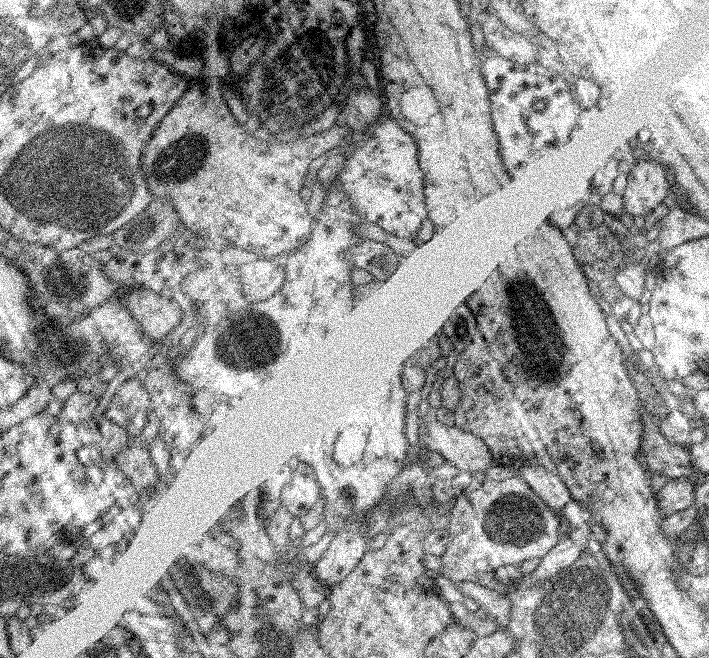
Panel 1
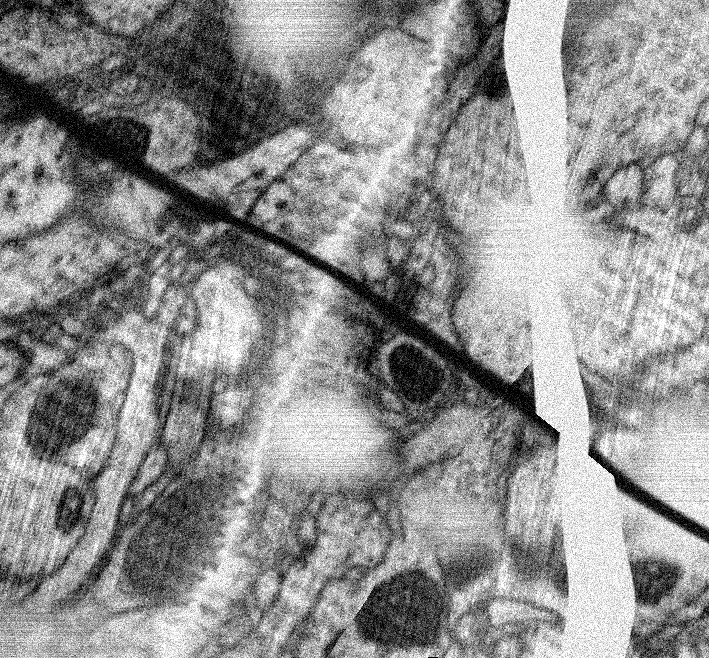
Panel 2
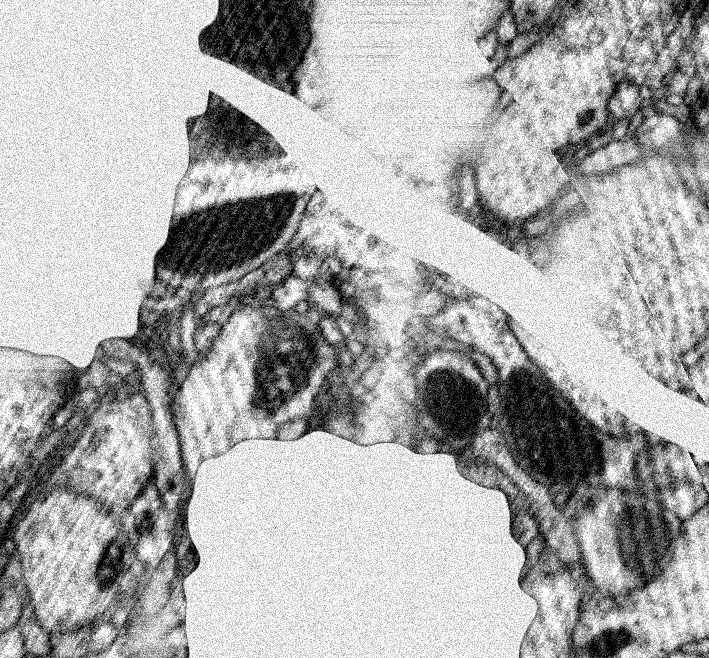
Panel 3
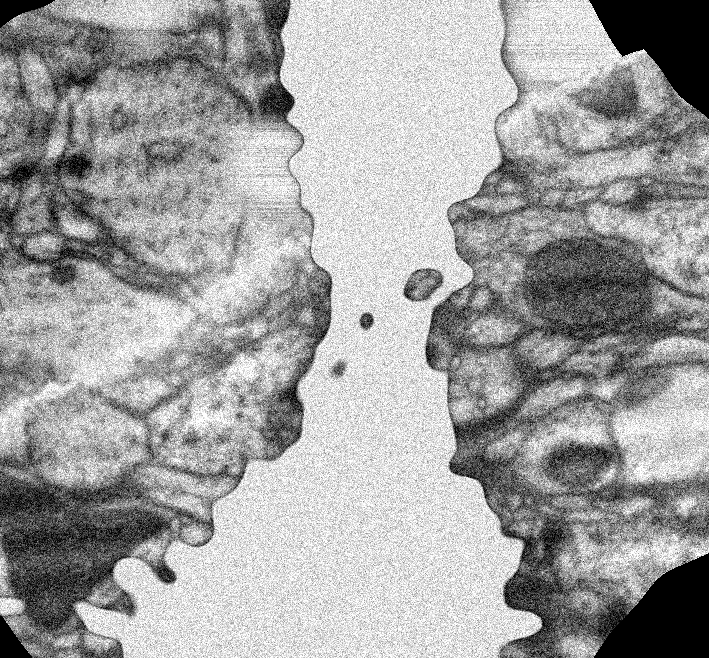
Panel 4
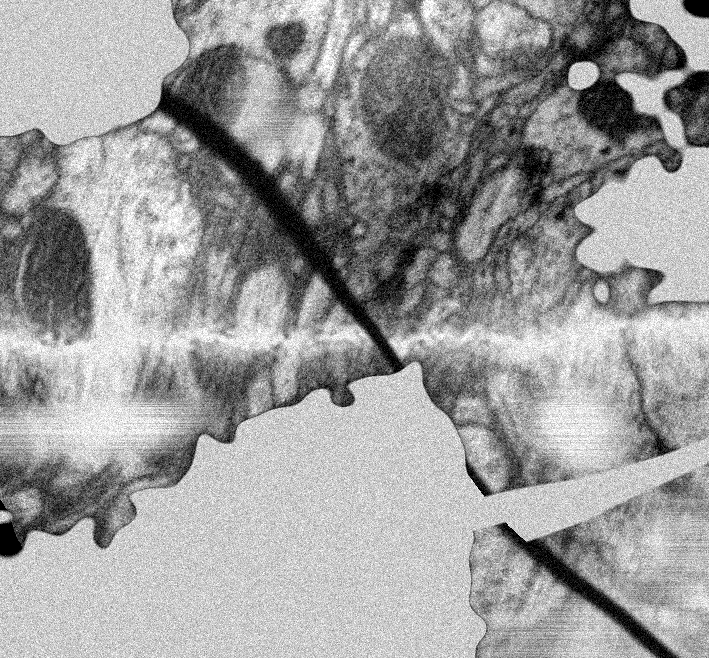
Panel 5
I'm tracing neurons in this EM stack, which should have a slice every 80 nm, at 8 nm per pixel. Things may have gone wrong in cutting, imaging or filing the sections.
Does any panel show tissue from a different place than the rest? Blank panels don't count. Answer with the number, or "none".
1

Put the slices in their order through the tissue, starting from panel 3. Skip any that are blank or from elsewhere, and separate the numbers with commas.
3, 4, 2, 5

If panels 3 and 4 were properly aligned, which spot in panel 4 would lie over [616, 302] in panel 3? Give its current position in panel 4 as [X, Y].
[193, 170]

